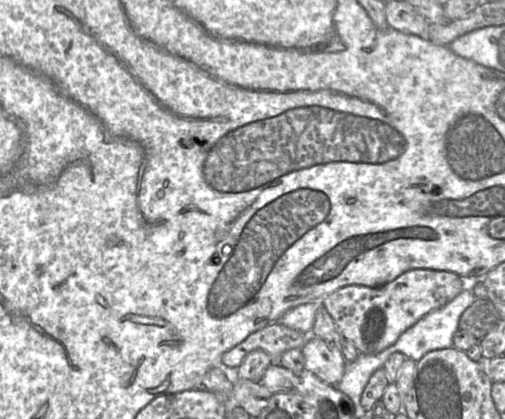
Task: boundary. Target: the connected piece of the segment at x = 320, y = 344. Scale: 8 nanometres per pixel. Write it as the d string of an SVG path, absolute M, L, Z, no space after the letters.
M308 336L301 349L305 358L304 369L312 372L327 384L336 386L345 371L345 359L338 345Z

